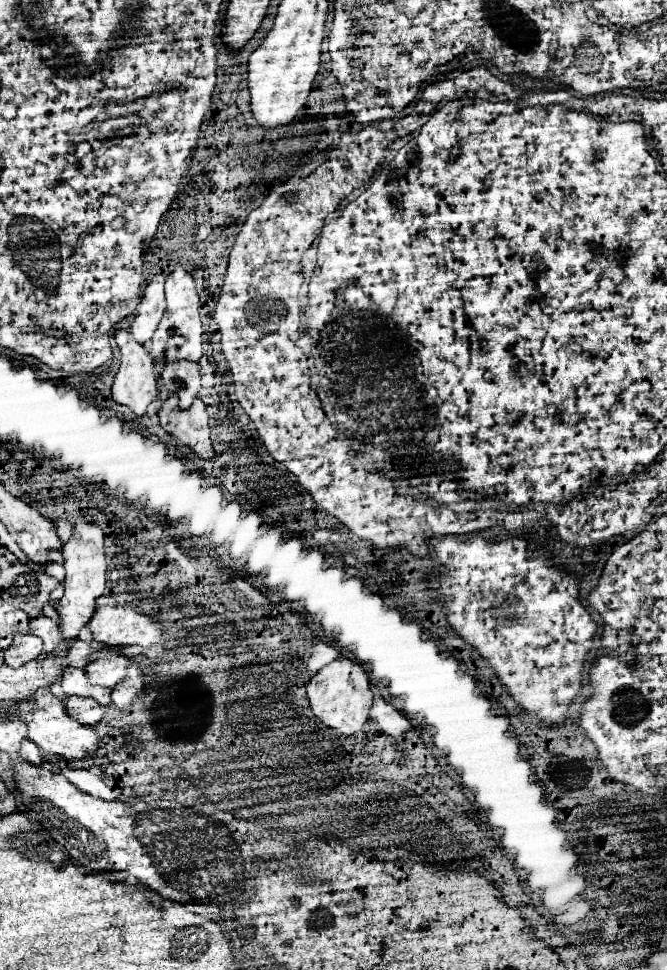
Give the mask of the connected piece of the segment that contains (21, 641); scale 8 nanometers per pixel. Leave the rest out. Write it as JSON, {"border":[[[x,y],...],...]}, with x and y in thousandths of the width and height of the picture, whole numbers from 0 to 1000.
{"border":[[[39,653],[39,655],[24,655],[18,665],[6,671],[9,686],[15,688],[30,688],[48,679],[54,679],[63,673],[63,659]]]}

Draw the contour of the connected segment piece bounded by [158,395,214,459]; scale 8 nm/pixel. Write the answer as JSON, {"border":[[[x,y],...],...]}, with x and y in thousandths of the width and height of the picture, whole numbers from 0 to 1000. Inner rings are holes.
{"border":[[[255,407],[243,415],[237,430],[240,430],[243,442],[252,448],[264,451],[273,459],[285,461],[291,465],[291,469],[297,469],[300,473],[321,471],[309,418],[297,409],[291,411],[285,422],[273,424],[273,422],[267,422],[267,411],[261,407]]]}

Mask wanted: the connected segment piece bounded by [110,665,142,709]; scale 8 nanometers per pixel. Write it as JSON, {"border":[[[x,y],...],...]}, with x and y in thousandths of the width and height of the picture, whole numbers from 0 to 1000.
{"border":[[[195,686],[195,688],[192,688],[192,696],[171,706],[165,719],[168,719],[168,725],[171,725],[174,729],[186,731],[186,729],[192,729],[192,727],[198,725],[198,721],[201,721],[207,714],[213,714],[213,698],[210,698],[207,688],[204,688],[204,686]]]}

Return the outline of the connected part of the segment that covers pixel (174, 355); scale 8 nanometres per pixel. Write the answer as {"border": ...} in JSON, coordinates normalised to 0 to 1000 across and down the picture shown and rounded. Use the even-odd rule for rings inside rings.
{"border":[[[261,277],[255,284],[249,284],[249,323],[225,352],[222,364],[228,366],[231,374],[255,374],[255,372],[291,372],[297,374],[303,368],[303,333],[300,333],[300,308],[291,296],[291,288],[273,277]]]}

